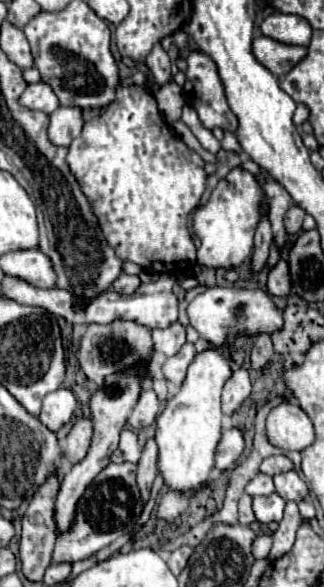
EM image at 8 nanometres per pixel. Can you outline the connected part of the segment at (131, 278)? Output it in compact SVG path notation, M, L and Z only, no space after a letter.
M120 275L120 277L112 283L112 291L131 295L138 289L138 285L140 285L140 279L138 279L136 275Z

